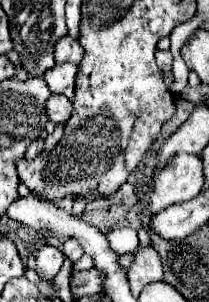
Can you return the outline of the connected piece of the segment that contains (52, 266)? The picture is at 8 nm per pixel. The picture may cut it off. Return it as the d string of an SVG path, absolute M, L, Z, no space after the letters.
M44 245L36 255L36 273L42 279L54 279L64 265L64 253L52 245Z

